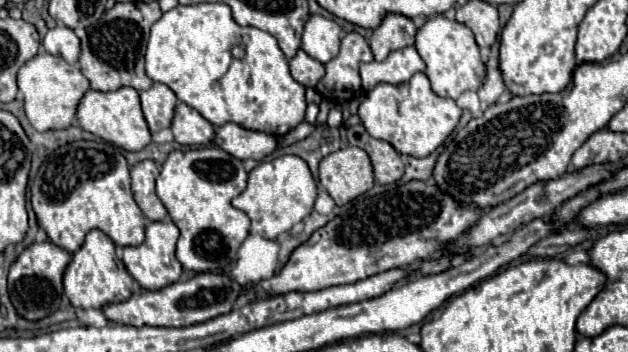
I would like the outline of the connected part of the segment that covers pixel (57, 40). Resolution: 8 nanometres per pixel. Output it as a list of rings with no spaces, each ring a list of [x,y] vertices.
[[[56,26],[50,28],[42,40],[42,46],[46,52],[50,52],[52,56],[64,58],[68,64],[76,64],[78,56],[80,56],[80,40],[74,34],[74,30],[66,28],[66,26]]]

